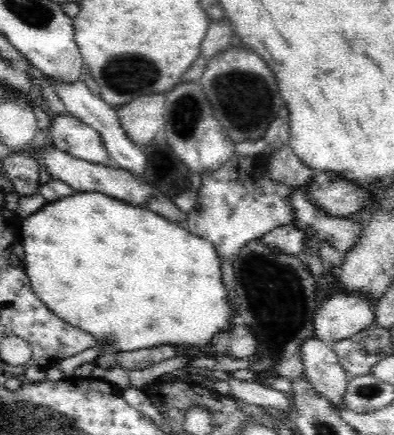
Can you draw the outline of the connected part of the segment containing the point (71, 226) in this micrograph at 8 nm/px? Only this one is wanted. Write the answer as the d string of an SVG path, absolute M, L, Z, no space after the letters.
M76 191L72 195L58 198L48 202L42 209L30 214L27 218L17 221L19 227L19 243L22 244L25 264L25 274L30 281L31 290L35 296L42 300L59 318L69 324L87 331L99 339L102 354L127 352L137 349L148 349L159 344L175 344L179 348L191 348L211 344L211 338L219 330L227 328L231 320L231 304L227 300L227 289L223 285L223 272L221 272L221 259L216 248L210 240L189 233L155 212L125 204L118 198L95 191Z

